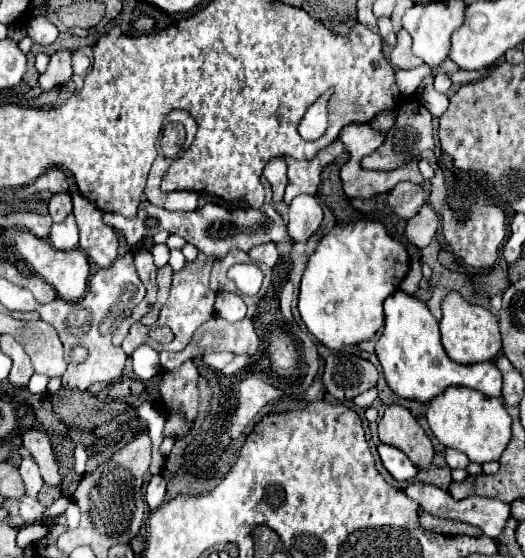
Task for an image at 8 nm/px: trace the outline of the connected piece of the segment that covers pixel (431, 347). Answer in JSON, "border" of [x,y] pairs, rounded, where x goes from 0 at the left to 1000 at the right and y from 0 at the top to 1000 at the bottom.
{"border":[[[758,520],[731,541],[731,595],[716,616],[739,692],[766,713],[815,724],[857,692],[888,692],[926,710],[952,710],[956,670],[941,649],[910,649],[880,656],[861,649],[838,613],[838,591],[830,570],[819,563],[811,541]]]}

